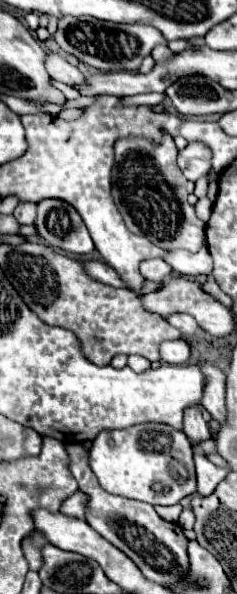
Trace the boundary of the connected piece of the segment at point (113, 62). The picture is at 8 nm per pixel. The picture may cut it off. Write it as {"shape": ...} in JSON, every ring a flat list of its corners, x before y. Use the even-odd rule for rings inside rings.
{"shape":[[64,16,58,20,58,32,54,36,58,46,66,50,68,54,76,56,86,66,92,66,102,72,110,70,128,70,136,72,140,68,140,62,152,52,156,44,166,44,166,40,160,36,160,32,152,26,144,24,112,24,94,20,90,16],[104,40,104,44,102,44]]}

